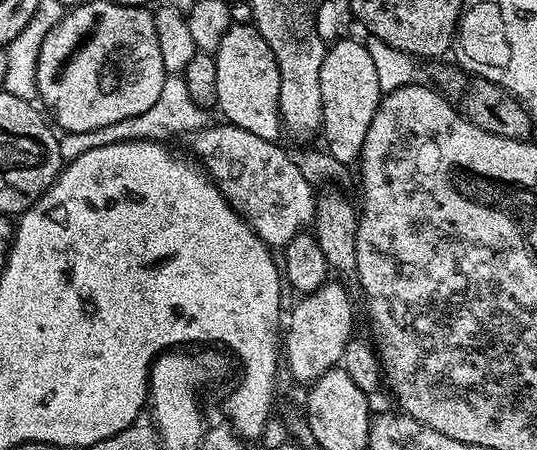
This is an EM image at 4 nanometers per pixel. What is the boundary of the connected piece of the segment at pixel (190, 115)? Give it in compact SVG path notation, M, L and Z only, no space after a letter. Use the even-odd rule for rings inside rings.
M170 75L165 78L165 86L158 100L154 101L154 105L146 113L139 114L138 117L127 118L126 121L115 122L114 125L108 125L100 130L65 132L59 138L60 157L61 160L68 162L102 145L124 143L126 140L162 141L170 133L194 133L211 124L212 119L208 114L210 113L205 108L192 101L183 76Z

